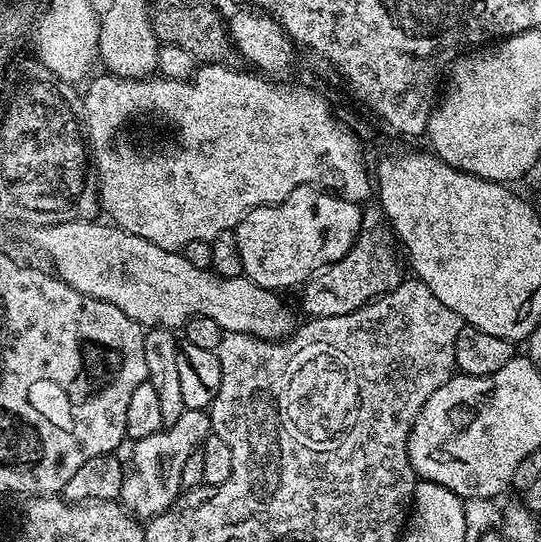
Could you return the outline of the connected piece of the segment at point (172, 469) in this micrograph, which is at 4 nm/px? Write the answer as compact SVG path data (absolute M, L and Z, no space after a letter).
M186 410L176 424L165 427L147 438L133 443L128 469L122 481L121 505L135 518L149 520L163 514L175 502L183 489L184 464L201 447L202 439L212 433L206 410Z

